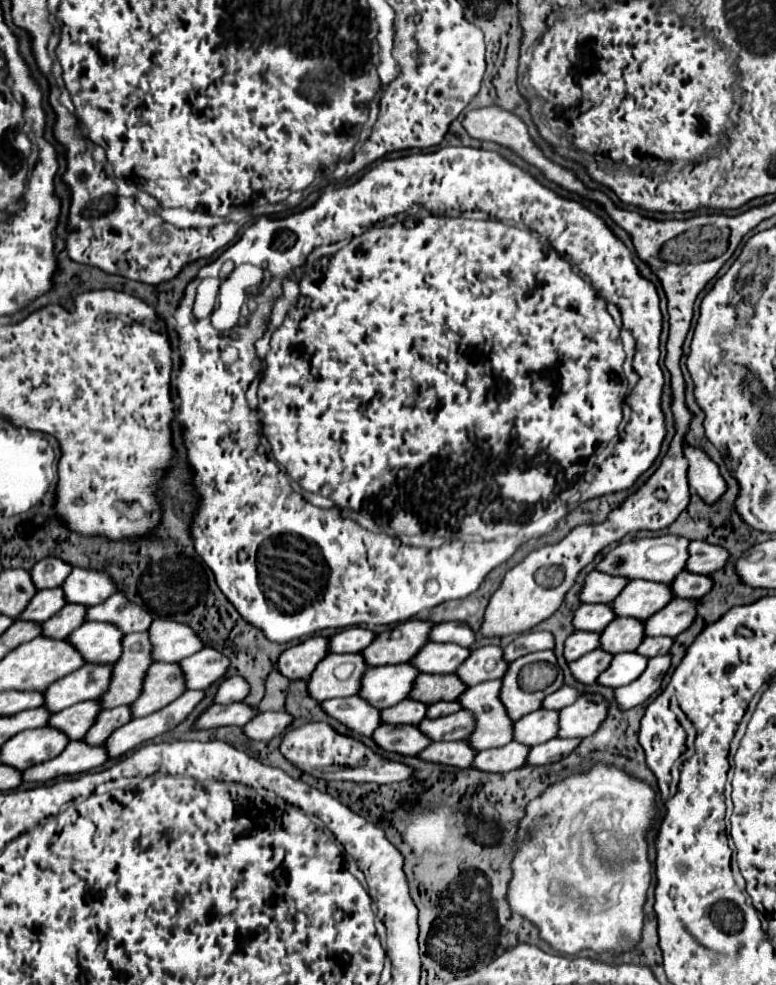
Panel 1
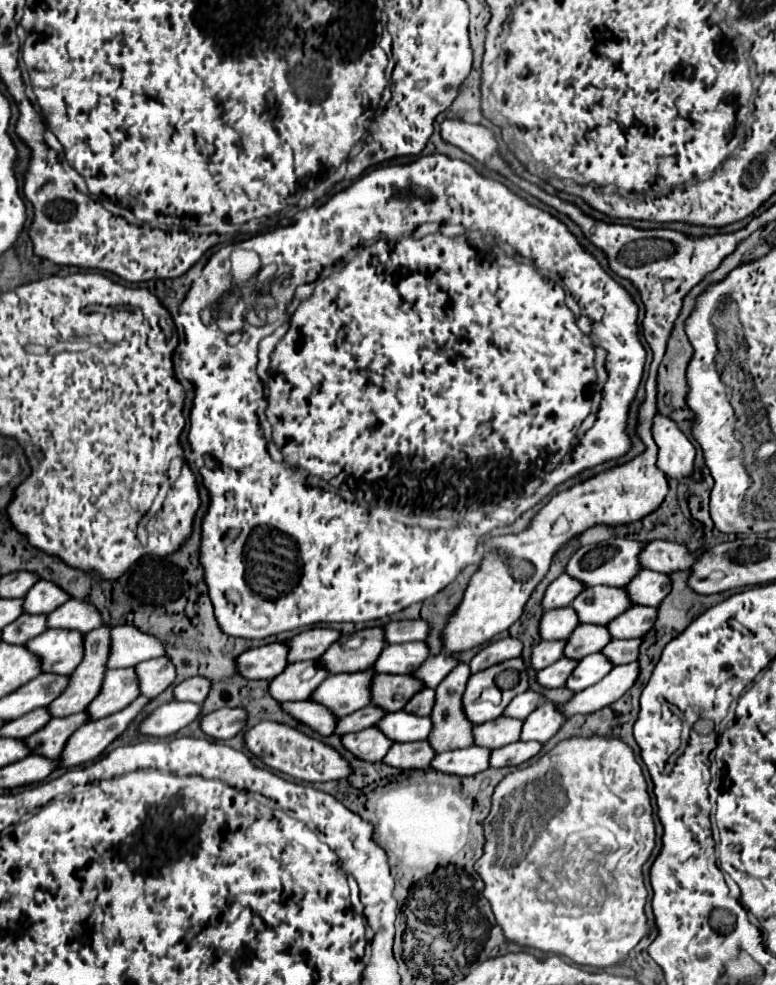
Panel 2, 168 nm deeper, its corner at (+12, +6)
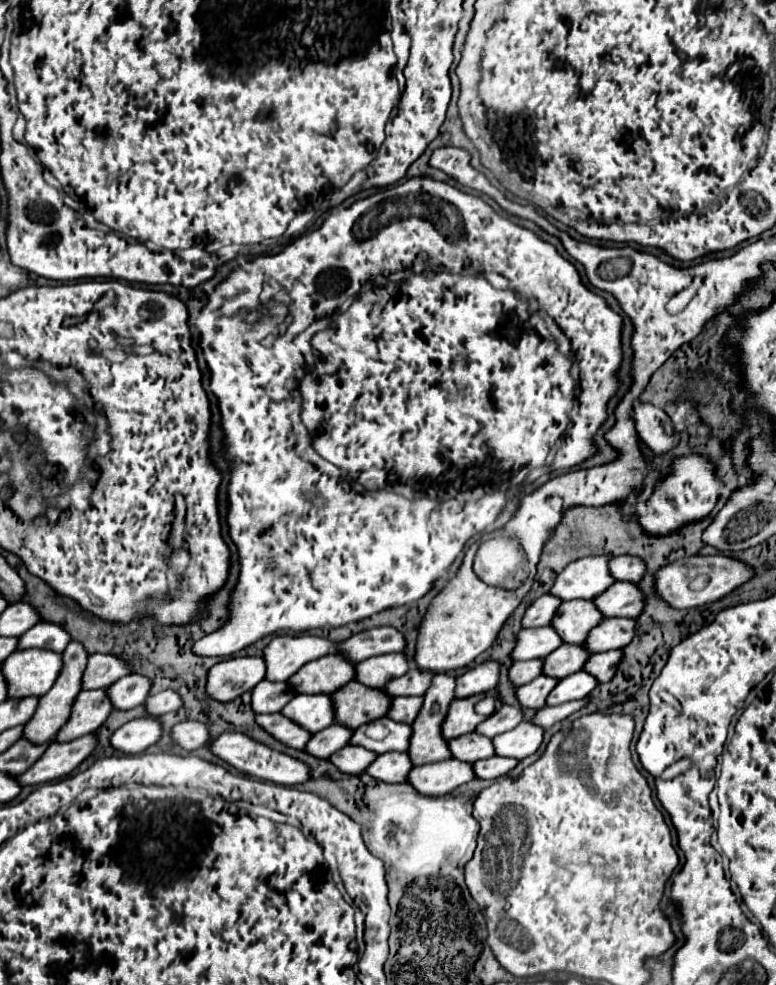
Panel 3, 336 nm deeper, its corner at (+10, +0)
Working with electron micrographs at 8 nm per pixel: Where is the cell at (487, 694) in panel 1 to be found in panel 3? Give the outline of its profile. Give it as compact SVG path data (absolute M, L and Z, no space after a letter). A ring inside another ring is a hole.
M436 674L424 692L424 704L412 722L412 736L410 736L410 746L408 746L408 756L412 766L424 766L430 762L440 762L450 758L450 750L446 750L446 740L442 740L438 728L442 724L442 716L446 716L446 708L454 700L454 678L448 674Z

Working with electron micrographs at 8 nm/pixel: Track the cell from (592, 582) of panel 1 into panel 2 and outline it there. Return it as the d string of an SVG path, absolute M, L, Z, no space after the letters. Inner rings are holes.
M562 574L560 578L556 578L556 580L548 586L548 590L546 590L546 594L544 594L544 600L542 600L542 606L544 606L546 610L570 606L570 602L572 602L578 594L582 594L586 588L588 588L588 586L586 586L584 582L580 582L580 580L576 580L576 578L570 578L568 574Z

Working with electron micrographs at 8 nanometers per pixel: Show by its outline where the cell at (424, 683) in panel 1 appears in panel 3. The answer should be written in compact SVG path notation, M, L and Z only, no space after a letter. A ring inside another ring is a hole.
M354 680L344 684L332 696L334 722L346 728L358 728L370 720L378 720L390 708L390 698L378 688L366 688Z

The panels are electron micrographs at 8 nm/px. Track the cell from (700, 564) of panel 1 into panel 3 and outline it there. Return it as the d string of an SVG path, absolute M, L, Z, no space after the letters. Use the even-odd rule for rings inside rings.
M616 556L608 560L608 572L618 582L638 582L644 570L646 564L636 556Z

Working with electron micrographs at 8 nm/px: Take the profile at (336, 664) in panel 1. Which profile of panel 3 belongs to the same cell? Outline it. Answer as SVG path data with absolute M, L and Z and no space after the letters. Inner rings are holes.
M262 680L252 688L252 710L254 714L270 714L280 712L284 704L294 698L294 692L286 688L286 682L268 682Z

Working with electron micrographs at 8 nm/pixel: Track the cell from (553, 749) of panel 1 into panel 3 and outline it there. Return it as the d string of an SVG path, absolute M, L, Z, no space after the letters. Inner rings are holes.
M492 756L488 760L480 760L480 762L474 762L472 764L472 770L474 770L474 776L476 778L500 778L504 774L508 774L514 766L516 766L518 760L508 760L508 758L498 758L498 756Z

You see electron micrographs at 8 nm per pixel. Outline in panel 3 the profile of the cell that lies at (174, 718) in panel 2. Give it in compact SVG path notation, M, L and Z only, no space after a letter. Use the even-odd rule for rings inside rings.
M146 716L146 718L132 720L132 722L124 724L122 728L118 728L110 736L110 746L124 754L140 754L148 746L156 744L160 734L162 734L160 722L156 718Z

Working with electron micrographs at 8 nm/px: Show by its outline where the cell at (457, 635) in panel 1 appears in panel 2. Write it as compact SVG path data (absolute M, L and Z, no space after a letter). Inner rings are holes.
M400 620L400 622L386 624L386 642L388 644L426 640L428 634L430 634L430 624L424 620Z

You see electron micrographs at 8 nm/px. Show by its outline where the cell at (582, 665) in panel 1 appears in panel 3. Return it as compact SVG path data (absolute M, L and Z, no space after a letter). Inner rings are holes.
M538 676L536 680L532 680L530 684L522 686L516 690L516 700L522 708L544 708L546 706L546 696L550 694L550 690L554 688L558 680L550 678L550 676Z

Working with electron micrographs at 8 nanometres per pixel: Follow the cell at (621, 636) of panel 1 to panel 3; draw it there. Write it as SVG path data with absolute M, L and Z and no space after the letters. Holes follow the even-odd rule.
M562 644L560 648L556 648L550 656L544 658L544 666L542 666L542 674L562 680L574 672L578 672L584 662L588 660L588 652L582 644L578 646L570 646L570 644Z

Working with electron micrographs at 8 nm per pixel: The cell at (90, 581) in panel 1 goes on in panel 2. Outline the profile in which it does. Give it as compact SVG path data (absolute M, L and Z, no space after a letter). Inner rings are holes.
M40 580L24 598L24 612L28 614L50 614L58 606L70 600L70 594L66 590L60 590L54 582Z

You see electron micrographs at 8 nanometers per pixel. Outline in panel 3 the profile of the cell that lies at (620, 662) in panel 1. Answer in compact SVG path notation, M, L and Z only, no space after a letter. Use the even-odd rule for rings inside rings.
M576 672L574 676L566 676L566 680L558 680L558 684L554 686L554 692L548 694L546 704L548 706L558 706L564 702L572 702L572 700L582 700L584 696L588 696L588 692L596 686L598 682L588 674L588 672Z

